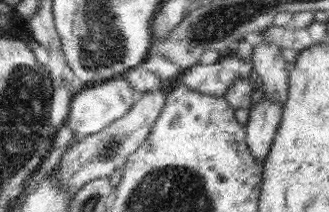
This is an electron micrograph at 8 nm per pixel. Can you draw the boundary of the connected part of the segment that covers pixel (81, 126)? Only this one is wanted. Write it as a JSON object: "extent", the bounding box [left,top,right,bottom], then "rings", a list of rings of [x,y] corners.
{"extent":[64,75,136,138],"rings":[[[124,75],[92,83],[84,86],[71,97],[70,110],[64,124],[71,128],[77,138],[86,138],[86,136],[101,132],[105,126],[122,118],[132,108],[136,98],[133,86]]]}

